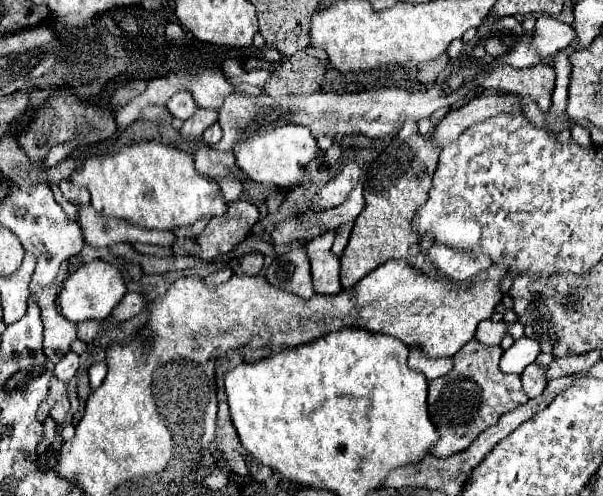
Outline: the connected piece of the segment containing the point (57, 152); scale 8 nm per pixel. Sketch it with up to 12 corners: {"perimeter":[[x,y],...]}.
{"perimeter":[[65,145],[49,151],[45,165],[53,167],[69,155]]}

